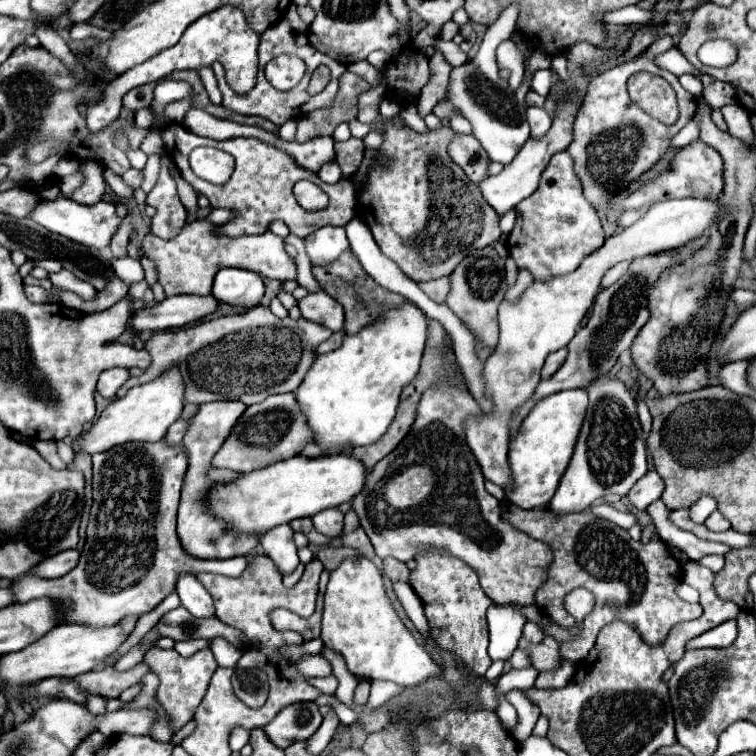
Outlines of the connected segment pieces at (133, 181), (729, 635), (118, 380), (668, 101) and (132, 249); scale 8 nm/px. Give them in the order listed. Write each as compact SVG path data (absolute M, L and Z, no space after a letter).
M127 170L123 176L123 182L131 188L131 190L137 190L139 186L141 186L141 182L143 182L143 172L139 172L139 170Z
M729 622L729 624L719 624L715 628L711 628L709 632L703 632L701 636L693 638L685 648L693 650L693 648L723 648L733 644L733 640L737 638L737 622Z
M109 368L99 376L97 392L103 398L115 398L117 390L125 384L127 378L129 378L129 370L127 368Z
M639 72L637 76L629 78L629 94L631 100L649 116L663 124L673 124L679 116L677 110L677 98L673 88L667 80Z
M130 242L125 258L113 260L113 270L117 278L121 278L127 286L133 286L144 279L144 270L140 263L141 257L141 249Z

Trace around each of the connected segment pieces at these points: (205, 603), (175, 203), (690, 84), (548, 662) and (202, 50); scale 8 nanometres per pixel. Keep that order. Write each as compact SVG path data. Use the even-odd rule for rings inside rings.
M181 574L177 578L177 594L181 606L185 606L195 618L211 618L215 614L211 594L193 574Z
M161 156L161 172L155 188L147 194L147 204L157 208L157 214L151 222L151 232L159 238L173 238L181 232L185 220L187 220L187 210L181 204L175 188L175 180L169 174L169 156Z
M683 74L678 79L683 88L693 96L699 97L702 94L703 86L696 76Z
M545 636L545 640L539 646L531 646L525 638L521 638L519 648L525 648L531 654L533 666L539 672L547 672L547 670L555 670L559 668L559 664L563 662L561 654L559 654L559 642L551 636Z
M223 6L219 10L213 10L213 12L201 16L199 20L195 20L185 30L179 44L175 44L173 48L169 48L165 52L159 52L157 56L149 58L147 62L139 64L137 68L131 68L129 72L121 74L117 80L109 82L105 86L105 98L99 100L97 104L87 106L87 110L85 110L87 128L91 132L99 132L107 124L111 124L121 112L121 98L131 88L137 88L137 86L147 84L147 82L157 82L157 80L169 76L173 70L197 70L203 64L213 64L215 60L219 60L223 65L229 86L237 94L247 94L249 90L253 90L253 86L257 82L257 68L259 68L257 48L259 48L259 40L261 40L261 36L247 26L247 20L245 20L243 12L235 6Z

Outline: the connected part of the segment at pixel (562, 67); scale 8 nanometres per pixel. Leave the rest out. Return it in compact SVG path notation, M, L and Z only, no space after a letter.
M561 54L553 57L551 67L559 74L559 77L562 81L569 82L567 60L565 56Z

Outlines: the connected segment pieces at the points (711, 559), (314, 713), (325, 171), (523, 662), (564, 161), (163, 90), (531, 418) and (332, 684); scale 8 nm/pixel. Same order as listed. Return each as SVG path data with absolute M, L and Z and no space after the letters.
M711 554L711 556L705 556L705 558L701 558L699 560L699 564L703 564L703 566L709 566L709 570L713 570L715 574L723 568L723 556L717 556L717 554Z
M301 702L283 708L281 714L277 714L263 730L269 738L273 738L273 744L277 744L279 748L287 748L297 740L309 740L319 726L321 714L317 704Z
M335 160L329 162L329 164L325 164L325 168L319 170L319 178L321 178L323 182L329 182L329 184L339 182L339 178L341 178L341 168L339 168L339 164L337 164Z
M517 650L515 654L511 654L509 664L511 664L511 668L529 668L531 660L529 660L529 654L525 654L523 650Z
M557 152L551 158L549 166L545 168L545 172L541 176L539 188L529 198L525 198L521 204L517 204L515 214L517 214L517 222L507 238L507 252L509 252L507 256L513 258L519 268L529 270L531 276L541 282L549 280L551 276L569 274L569 272L577 270L577 266L583 262L583 258L589 256L591 252L595 252L597 248L601 248L601 244L605 242L605 234L603 234L599 216L591 208L591 204L583 198L581 180L573 172L573 160L567 152Z
M163 79L154 90L153 110L164 110L170 101L184 98L191 92L191 86L185 81Z
M561 390L537 402L537 406L525 418L521 432L509 444L509 462L513 466L513 490L505 490L509 502L519 508L545 508L553 498L561 476L565 474L569 460L573 456L585 412L587 412L587 392Z
M327 676L327 678L307 678L307 682L311 686L315 686L317 690L321 690L323 694L335 694L335 690L337 690L337 678L335 676Z

